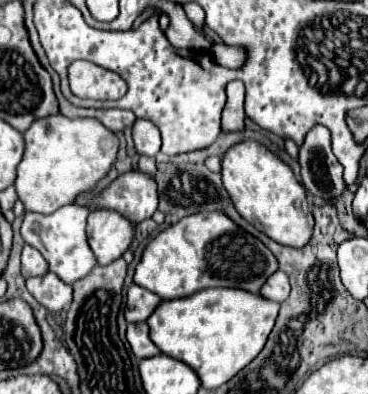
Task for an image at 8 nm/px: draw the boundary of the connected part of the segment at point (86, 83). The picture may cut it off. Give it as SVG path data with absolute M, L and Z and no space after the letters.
M78 60L68 68L70 88L80 98L118 100L126 94L126 82L112 70L102 70L94 62Z

